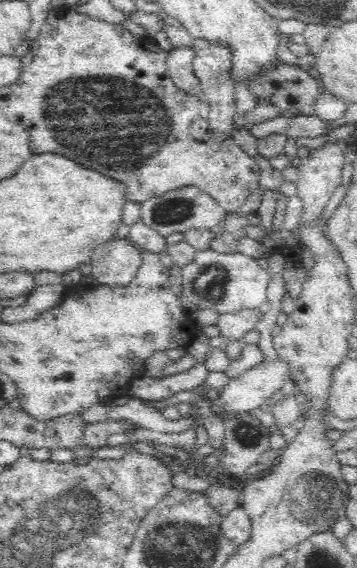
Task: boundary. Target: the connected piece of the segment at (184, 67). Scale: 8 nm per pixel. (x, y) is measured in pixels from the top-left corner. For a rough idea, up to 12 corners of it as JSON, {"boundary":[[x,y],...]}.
{"boundary":[[174,47],[166,59],[171,79],[187,93],[199,93],[194,72],[197,50]]}

